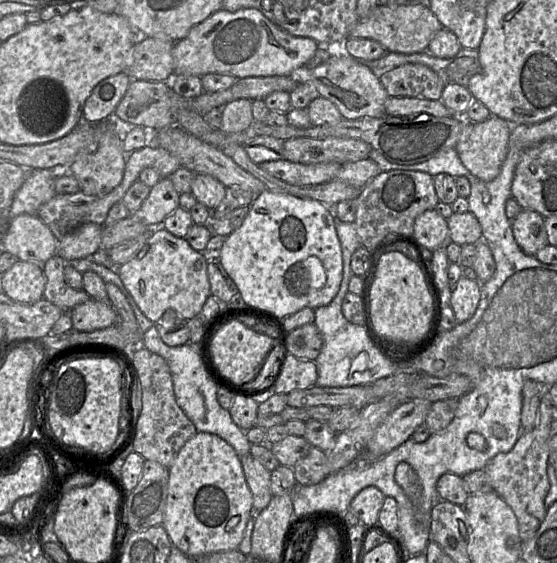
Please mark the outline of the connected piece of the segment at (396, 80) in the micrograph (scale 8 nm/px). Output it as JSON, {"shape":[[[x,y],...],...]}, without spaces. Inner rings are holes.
{"shape":[[[408,63],[380,74],[389,97],[441,100],[444,81],[428,66]]]}

